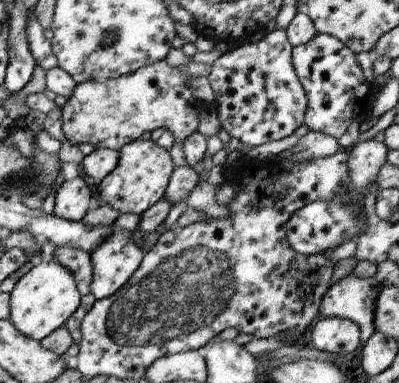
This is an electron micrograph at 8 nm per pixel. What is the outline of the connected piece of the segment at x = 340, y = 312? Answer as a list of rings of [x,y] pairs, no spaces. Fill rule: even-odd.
[[[353,273],[331,286],[321,304],[319,314],[355,322],[361,332],[362,346],[375,334],[375,300],[380,283],[374,278],[357,278]]]

